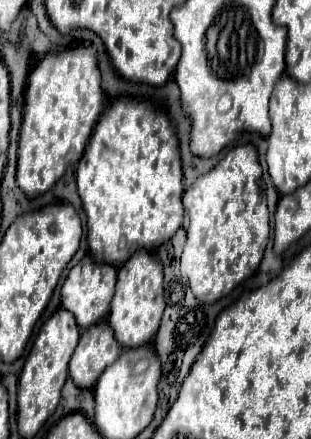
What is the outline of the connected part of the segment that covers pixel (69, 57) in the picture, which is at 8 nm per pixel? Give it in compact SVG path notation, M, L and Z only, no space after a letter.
M90 44L74 46L64 52L48 52L34 66L24 96L16 170L18 186L28 198L48 192L66 168L80 160L100 116L102 102L104 94L100 88L98 58Z

